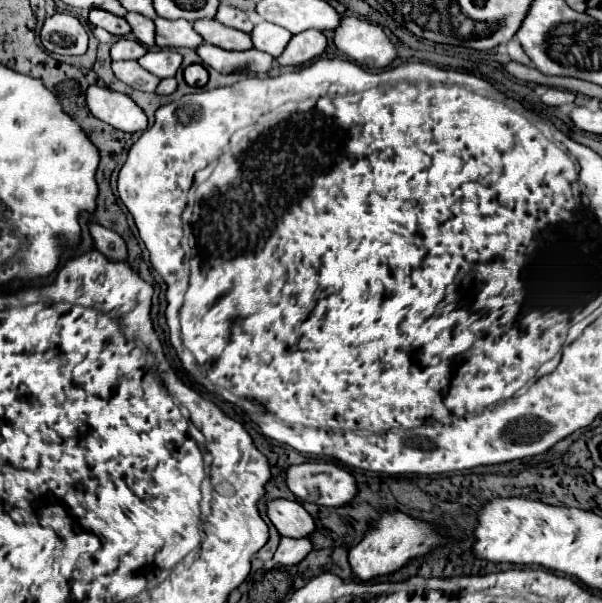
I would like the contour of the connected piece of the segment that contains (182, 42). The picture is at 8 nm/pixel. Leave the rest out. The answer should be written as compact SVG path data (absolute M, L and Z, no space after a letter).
M154 18L156 24L156 46L160 48L174 48L174 46L186 46L186 48L198 48L204 44L202 36L194 32L192 22L188 20L166 20L166 18Z

